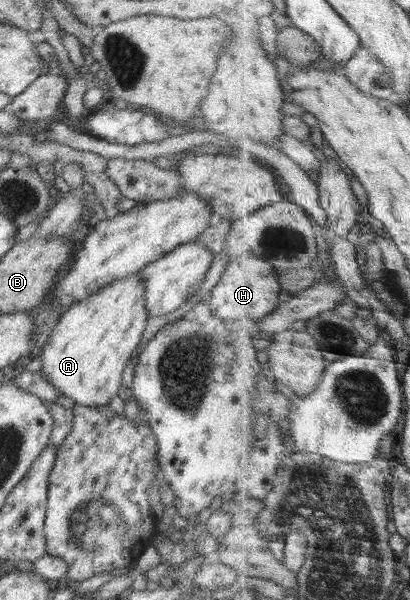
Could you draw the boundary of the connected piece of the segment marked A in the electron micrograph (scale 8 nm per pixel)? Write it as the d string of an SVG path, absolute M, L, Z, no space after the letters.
M139 273L128 275L85 296L85 299L77 300L63 311L59 323L51 331L39 353L39 358L43 362L41 372L45 379L53 383L61 395L72 399L75 406L106 406L112 397L118 395L123 380L122 371L139 345L145 326L151 319L145 305L145 292Z

